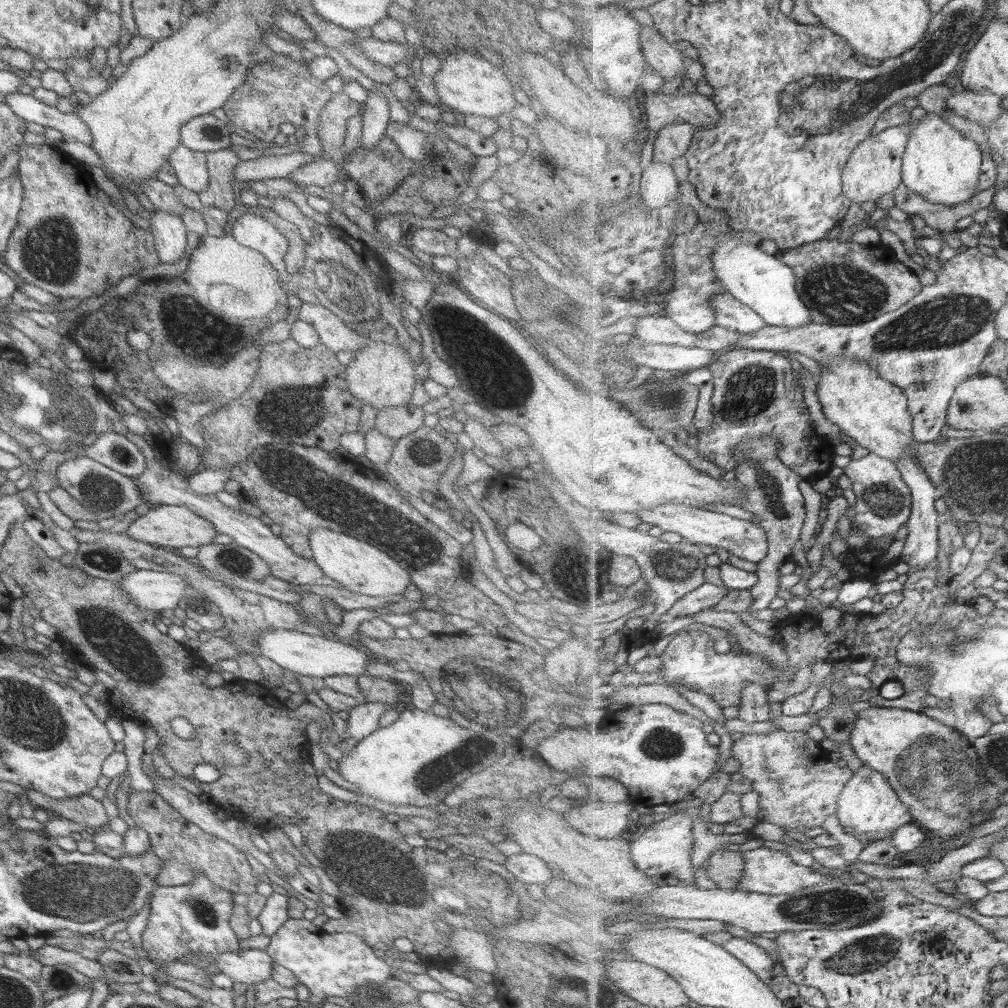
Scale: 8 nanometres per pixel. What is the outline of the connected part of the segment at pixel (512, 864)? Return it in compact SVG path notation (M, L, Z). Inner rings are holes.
M524 853L509 855L501 865L505 866L515 880L523 884L535 884L543 888L552 877L552 872L545 862L533 855Z

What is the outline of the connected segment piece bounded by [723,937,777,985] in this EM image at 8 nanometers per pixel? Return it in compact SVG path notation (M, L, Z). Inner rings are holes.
M732 937L729 941L723 943L723 946L733 956L742 960L743 964L752 968L753 972L763 979L763 982L768 985L771 984L774 979L774 968L777 962L765 952L765 949L753 942L748 942L743 937Z

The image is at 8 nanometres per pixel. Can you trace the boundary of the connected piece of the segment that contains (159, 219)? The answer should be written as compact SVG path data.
M155 209L148 220L154 249L160 262L171 264L188 254L185 227L178 215Z

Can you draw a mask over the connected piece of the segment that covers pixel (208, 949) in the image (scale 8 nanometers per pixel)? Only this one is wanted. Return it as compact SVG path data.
M205 875L193 876L193 878L187 884L173 886L156 885L156 887L152 890L152 895L149 901L149 914L147 916L147 921L145 922L145 926L141 929L140 934L140 948L145 952L145 956L147 956L147 959L160 969L160 973L153 973L151 977L156 983L166 983L165 979L162 977L163 970L160 968L160 963L165 961L179 960L184 963L190 963L198 968L207 971L209 973L209 977L218 973L216 972L216 968L214 968L214 956L217 953L225 951L235 952L239 948L239 939L237 938L235 933L231 931L231 928L228 925L229 917L231 916L233 908L231 899L232 893L230 893L228 890L219 888L219 886L217 886L216 884L213 884L209 879L206 879Z

